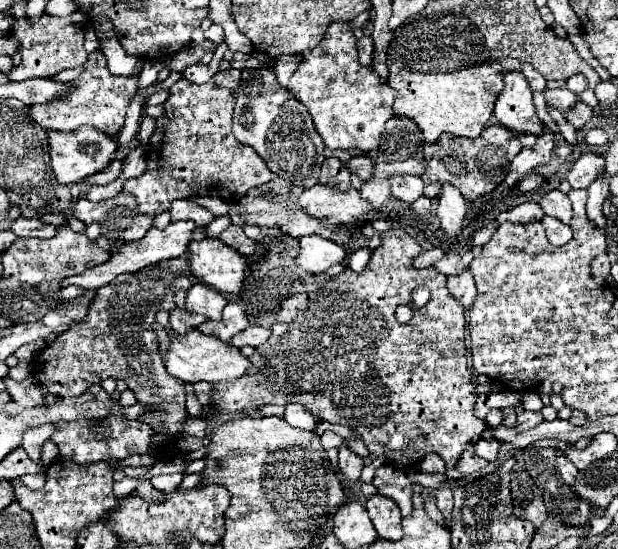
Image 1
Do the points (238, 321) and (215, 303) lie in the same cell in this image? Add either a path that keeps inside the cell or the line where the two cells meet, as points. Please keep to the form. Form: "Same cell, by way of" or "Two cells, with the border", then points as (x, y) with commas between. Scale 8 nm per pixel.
Two cells, with the border (206, 320), (220, 320), (220, 318), (222, 317), (223, 309), (225, 309), (225, 307), (228, 305), (229, 299)

